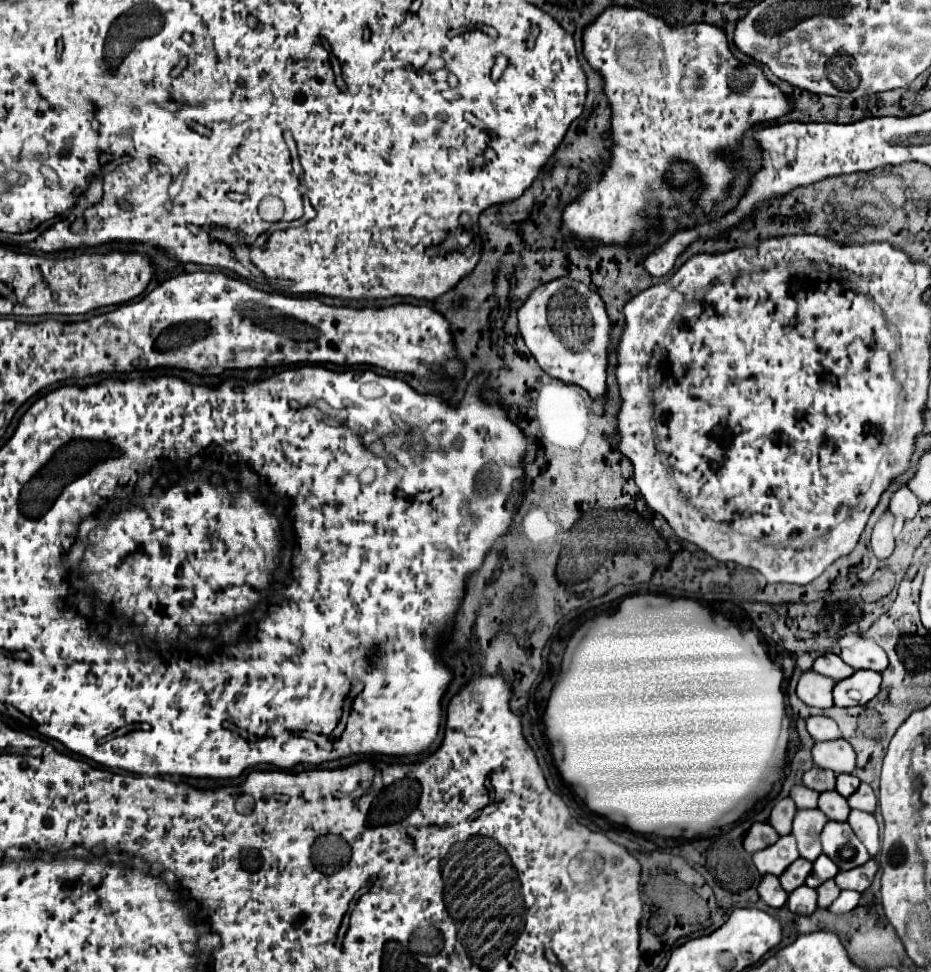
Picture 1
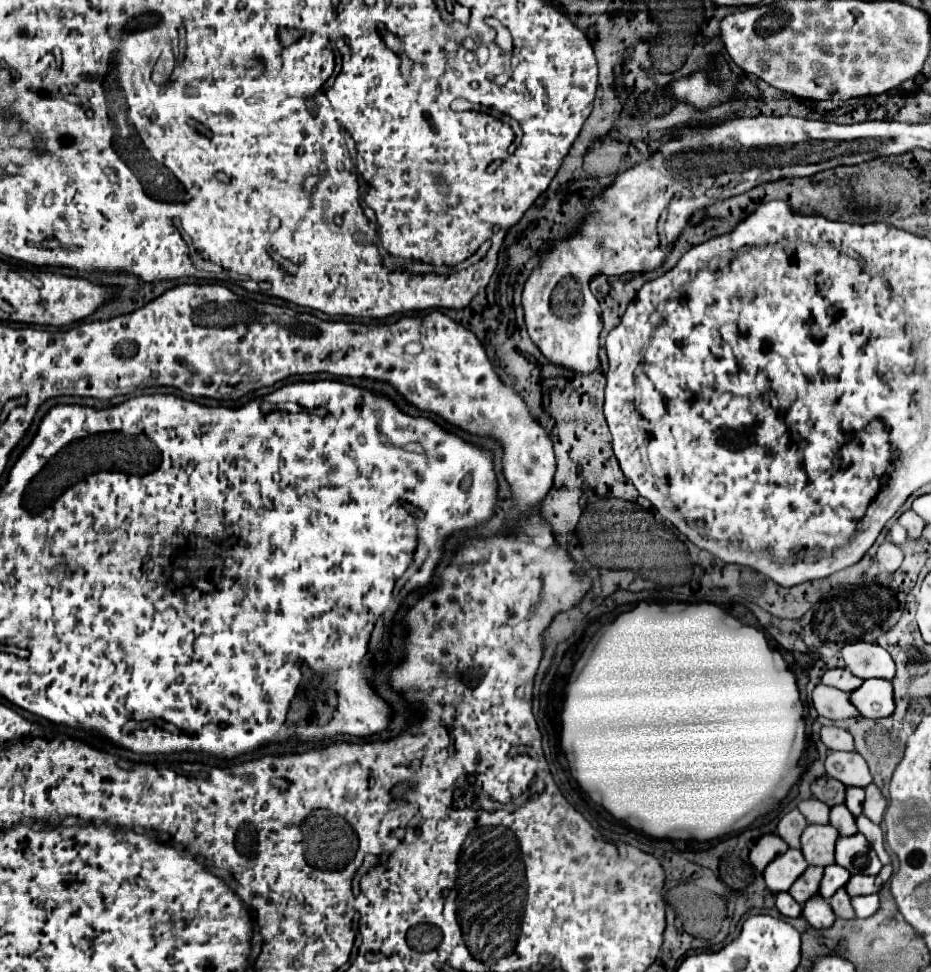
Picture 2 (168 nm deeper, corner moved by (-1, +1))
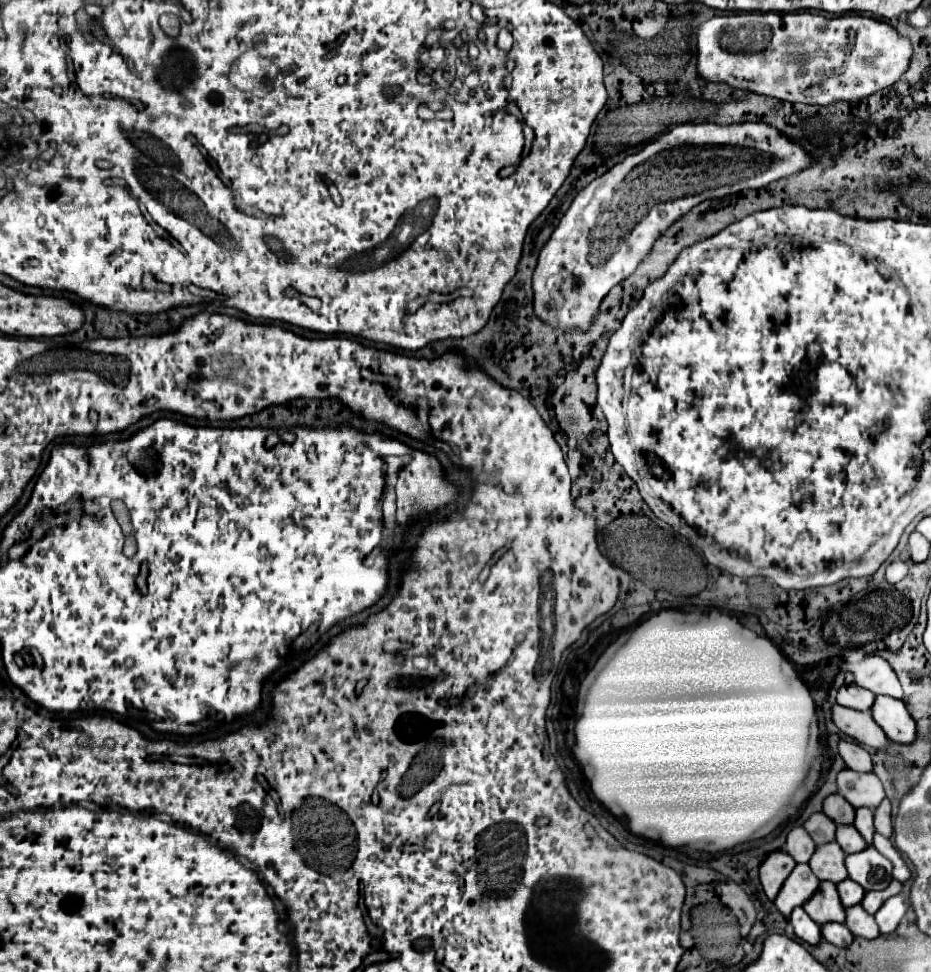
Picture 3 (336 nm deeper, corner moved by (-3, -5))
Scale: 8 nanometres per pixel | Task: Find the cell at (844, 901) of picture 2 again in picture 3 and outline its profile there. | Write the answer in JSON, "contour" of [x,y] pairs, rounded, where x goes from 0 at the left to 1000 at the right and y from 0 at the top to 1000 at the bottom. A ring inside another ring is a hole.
{"contour":[[[914,932],[914,934],[910,934],[908,953],[910,953],[918,963],[925,963],[925,965],[931,965],[931,967],[938,967],[938,965],[946,963],[940,944],[938,944],[936,940],[931,940],[931,938],[927,936],[927,932]]]}

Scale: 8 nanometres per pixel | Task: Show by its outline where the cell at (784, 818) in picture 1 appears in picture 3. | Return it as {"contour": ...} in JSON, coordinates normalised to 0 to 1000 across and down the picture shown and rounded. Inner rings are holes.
{"contour":[[[856,850],[856,852],[852,852],[852,854],[847,856],[843,874],[845,874],[845,879],[852,881],[852,885],[854,885],[856,889],[869,887],[869,885],[871,885],[871,879],[875,877],[875,872],[878,872],[878,870],[875,870],[875,866],[871,864],[871,860],[867,860],[865,852]]]}

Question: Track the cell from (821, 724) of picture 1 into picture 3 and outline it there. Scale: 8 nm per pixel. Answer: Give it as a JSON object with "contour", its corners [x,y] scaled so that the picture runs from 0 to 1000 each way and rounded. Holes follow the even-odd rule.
{"contour":[[[903,763],[901,765],[901,774],[903,774],[903,780],[908,782],[910,790],[918,792],[918,794],[938,794],[938,782],[936,782],[936,776],[923,767],[923,765],[914,765],[914,763]]]}

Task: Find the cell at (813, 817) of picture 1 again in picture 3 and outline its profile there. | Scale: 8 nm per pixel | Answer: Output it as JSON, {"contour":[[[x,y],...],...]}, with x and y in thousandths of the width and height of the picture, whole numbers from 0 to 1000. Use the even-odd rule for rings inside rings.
{"contour":[[[890,866],[890,868],[878,870],[869,891],[880,905],[890,905],[899,909],[912,903],[905,883],[908,883],[908,877],[903,874],[903,870],[899,866]]]}

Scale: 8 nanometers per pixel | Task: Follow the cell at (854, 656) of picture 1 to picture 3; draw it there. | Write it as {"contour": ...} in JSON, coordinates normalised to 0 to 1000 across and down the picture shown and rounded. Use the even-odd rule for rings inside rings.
{"contour":[[[929,675],[925,681],[905,681],[905,689],[918,695],[918,704],[936,710],[938,714],[951,714],[970,720],[970,710],[961,689],[946,675]]]}

